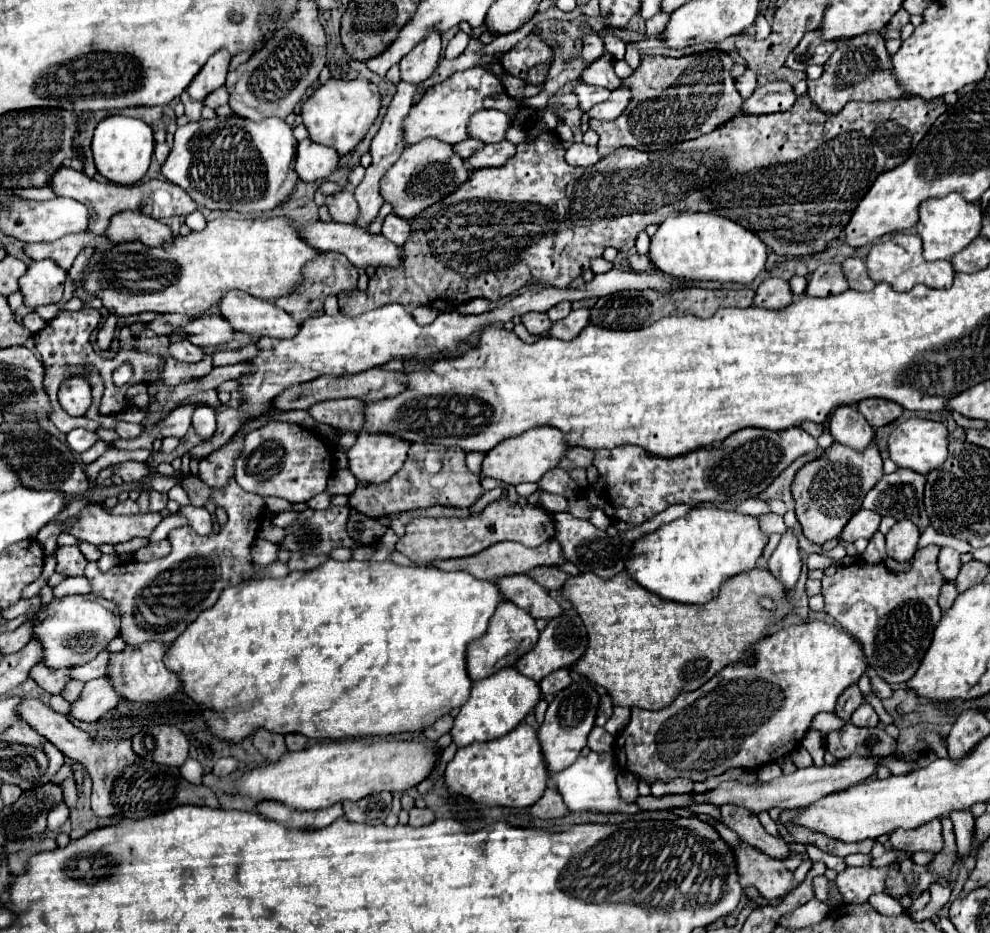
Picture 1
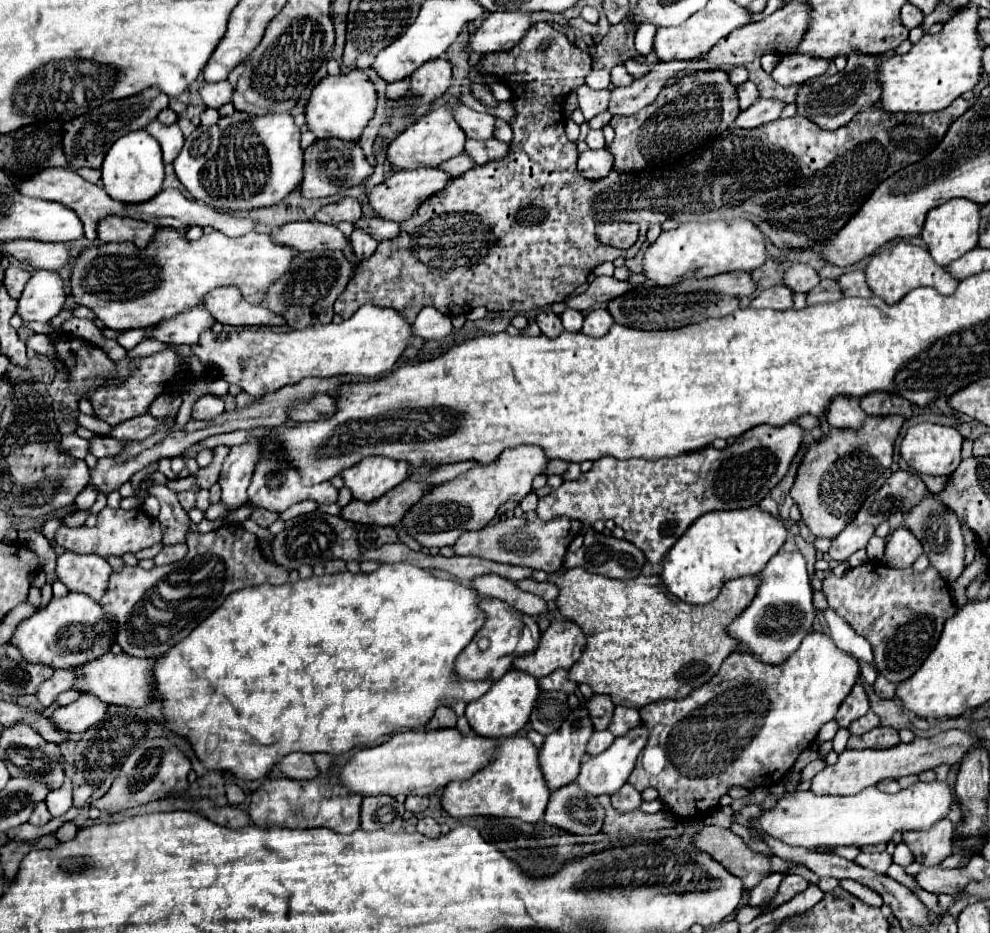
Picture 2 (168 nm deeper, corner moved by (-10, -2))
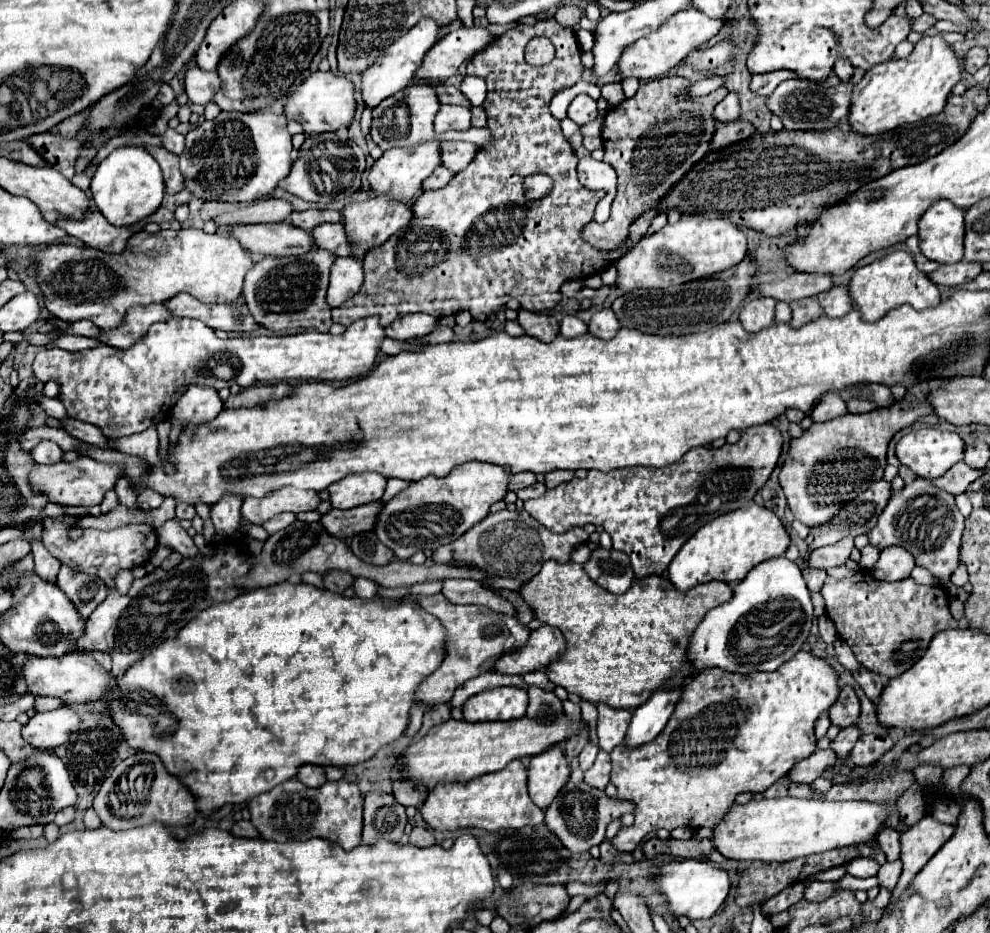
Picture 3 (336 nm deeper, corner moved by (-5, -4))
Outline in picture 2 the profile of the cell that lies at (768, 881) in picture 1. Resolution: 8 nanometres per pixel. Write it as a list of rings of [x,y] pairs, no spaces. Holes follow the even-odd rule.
[[[715,825],[703,827],[699,835],[695,835],[693,843],[697,851],[705,851],[707,855],[723,863],[723,867],[727,867],[731,875],[739,877],[745,889],[753,889],[763,877],[769,875],[769,857],[753,853],[745,845],[745,841],[729,829]]]

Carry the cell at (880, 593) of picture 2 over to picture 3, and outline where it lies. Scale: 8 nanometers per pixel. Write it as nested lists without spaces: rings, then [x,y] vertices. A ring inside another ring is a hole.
[[[868,575],[858,583],[828,577],[820,593],[826,601],[826,615],[832,619],[838,635],[850,645],[862,667],[886,679],[894,679],[908,671],[924,655],[938,631],[958,627],[958,621],[950,615],[948,593],[944,587],[918,585],[912,577],[902,581],[880,581]]]

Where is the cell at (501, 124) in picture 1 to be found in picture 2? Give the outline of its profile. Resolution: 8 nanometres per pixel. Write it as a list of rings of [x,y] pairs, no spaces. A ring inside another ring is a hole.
[[[467,105],[455,107],[455,121],[459,127],[463,127],[463,133],[469,139],[491,139],[493,137],[493,125],[495,117],[487,113],[477,113]]]

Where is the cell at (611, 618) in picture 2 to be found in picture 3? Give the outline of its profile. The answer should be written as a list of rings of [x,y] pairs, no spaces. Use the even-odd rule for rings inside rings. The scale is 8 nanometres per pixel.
[[[548,561],[534,579],[524,583],[520,593],[534,607],[534,617],[558,627],[566,637],[568,651],[560,661],[554,661],[554,665],[546,669],[550,681],[564,687],[568,693],[580,695],[584,701],[606,703],[614,709],[636,709],[644,705],[654,691],[688,683],[694,673],[694,665],[688,661],[688,645],[698,623],[710,609],[724,605],[734,597],[734,589],[726,581],[712,581],[698,585],[690,593],[678,593],[664,575],[634,579],[626,593],[614,595],[594,583],[582,565],[570,561],[566,565]]]

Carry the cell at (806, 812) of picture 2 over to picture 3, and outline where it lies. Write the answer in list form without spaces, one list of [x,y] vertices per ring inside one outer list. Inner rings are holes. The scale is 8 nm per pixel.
[[[822,797],[752,799],[746,805],[730,807],[730,813],[714,827],[714,845],[728,859],[782,863],[836,847],[872,841],[886,823],[888,813],[888,803],[872,801],[828,801]]]

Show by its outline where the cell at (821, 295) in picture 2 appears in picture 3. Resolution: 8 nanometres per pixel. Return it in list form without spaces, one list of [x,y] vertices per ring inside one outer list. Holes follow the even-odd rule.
[[[806,297],[806,299],[792,301],[790,307],[792,307],[792,321],[790,323],[796,325],[796,327],[824,315],[824,309],[822,309],[822,305],[818,303],[816,297]]]

